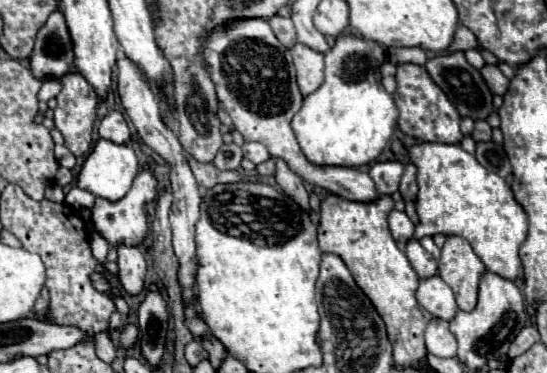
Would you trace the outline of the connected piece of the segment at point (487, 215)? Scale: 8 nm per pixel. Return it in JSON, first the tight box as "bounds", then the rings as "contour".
{"bounds":[409,144,529,280],"contour":[[[417,144],[409,148],[409,156],[417,166],[419,186],[419,224],[413,238],[421,240],[423,236],[435,234],[461,236],[473,246],[489,272],[505,280],[519,280],[523,276],[519,248],[527,238],[529,220],[507,180],[485,170],[475,156],[465,152],[459,144]]]}

